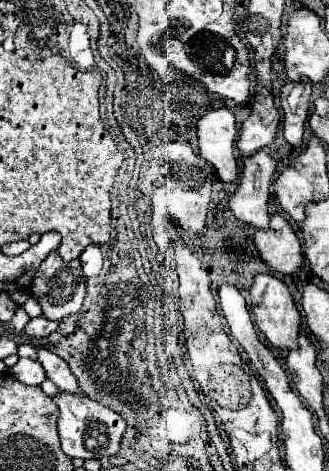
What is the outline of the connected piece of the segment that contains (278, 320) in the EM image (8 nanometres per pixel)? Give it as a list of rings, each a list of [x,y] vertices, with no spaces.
[[[258,274],[254,278],[254,284],[250,286],[250,306],[254,312],[256,328],[266,336],[266,340],[280,350],[292,350],[298,346],[298,330],[300,330],[300,314],[294,306],[292,294],[288,286],[272,276],[272,274]]]

